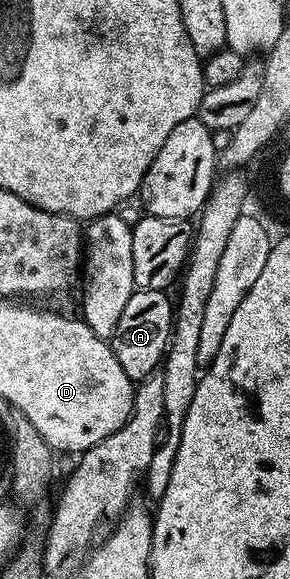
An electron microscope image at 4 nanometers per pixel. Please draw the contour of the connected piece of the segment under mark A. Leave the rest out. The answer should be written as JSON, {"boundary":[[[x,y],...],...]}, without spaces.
{"boundary":[[[135,289],[134,294],[128,296],[128,304],[124,304],[124,312],[120,312],[120,324],[116,324],[116,332],[108,341],[131,382],[137,384],[161,367],[174,329],[175,307],[165,290]]]}

